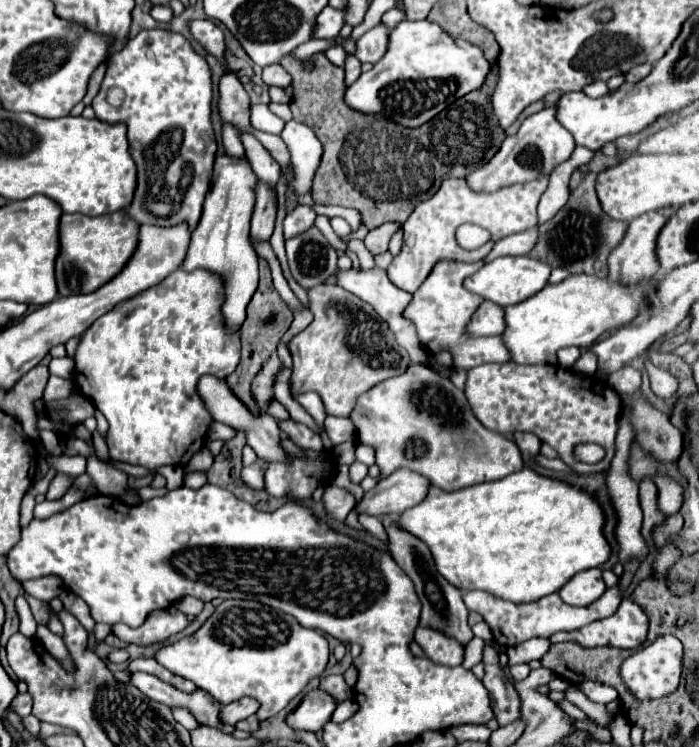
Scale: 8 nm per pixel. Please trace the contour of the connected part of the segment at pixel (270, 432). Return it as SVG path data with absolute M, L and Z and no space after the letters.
M202 376L198 380L198 394L200 398L204 400L204 406L206 410L210 412L210 416L218 422L224 422L240 432L246 434L246 442L254 448L254 452L264 458L266 462L274 462L274 460L284 460L286 458L286 452L280 448L280 428L276 424L276 420L264 412L258 412L254 414L236 394L232 394L232 388L228 386L226 380L220 380L216 376Z

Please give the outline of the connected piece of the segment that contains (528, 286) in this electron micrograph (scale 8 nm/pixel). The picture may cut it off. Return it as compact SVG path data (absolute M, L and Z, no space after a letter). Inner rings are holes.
M504 256L504 258L496 258L492 262L484 264L478 272L468 276L464 280L464 288L498 306L510 306L510 304L518 304L518 302L534 296L536 292L540 292L546 284L550 272L552 272L550 266L544 266L542 262L536 262L528 256Z

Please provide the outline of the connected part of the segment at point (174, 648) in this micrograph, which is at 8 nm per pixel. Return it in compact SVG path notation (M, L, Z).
M224 600L204 626L154 656L162 666L208 690L220 704L236 702L242 696L258 700L258 720L278 714L298 696L312 678L322 676L328 664L328 642L318 630L304 628L282 610L254 600Z

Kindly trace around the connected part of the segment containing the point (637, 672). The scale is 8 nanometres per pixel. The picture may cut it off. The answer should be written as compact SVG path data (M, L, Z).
M670 634L656 638L646 648L628 656L620 666L620 676L622 676L626 690L640 702L652 700L652 698L662 698L662 696L670 694L672 690L676 690L676 686L680 682L680 674L682 674L682 642Z

